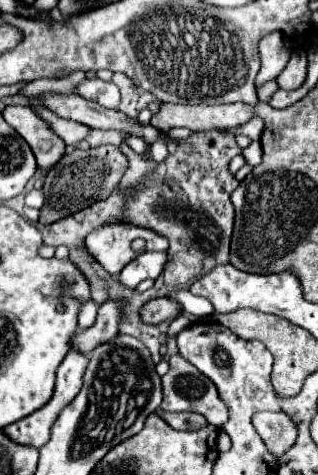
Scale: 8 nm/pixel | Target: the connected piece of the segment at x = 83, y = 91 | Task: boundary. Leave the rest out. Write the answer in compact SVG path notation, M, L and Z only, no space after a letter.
M83 79L77 87L75 93L81 95L83 99L95 101L107 109L115 109L119 105L119 89L113 81L101 81L101 79Z

